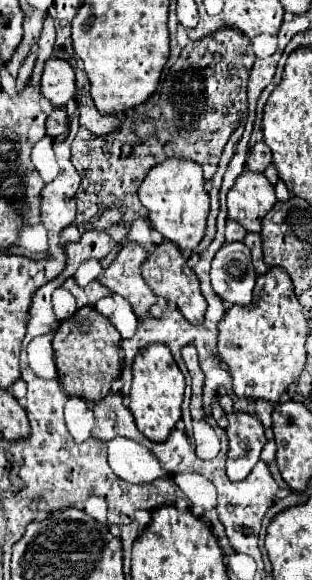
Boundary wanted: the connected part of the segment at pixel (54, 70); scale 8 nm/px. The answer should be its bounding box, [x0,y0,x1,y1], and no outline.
[40,59,76,107]

